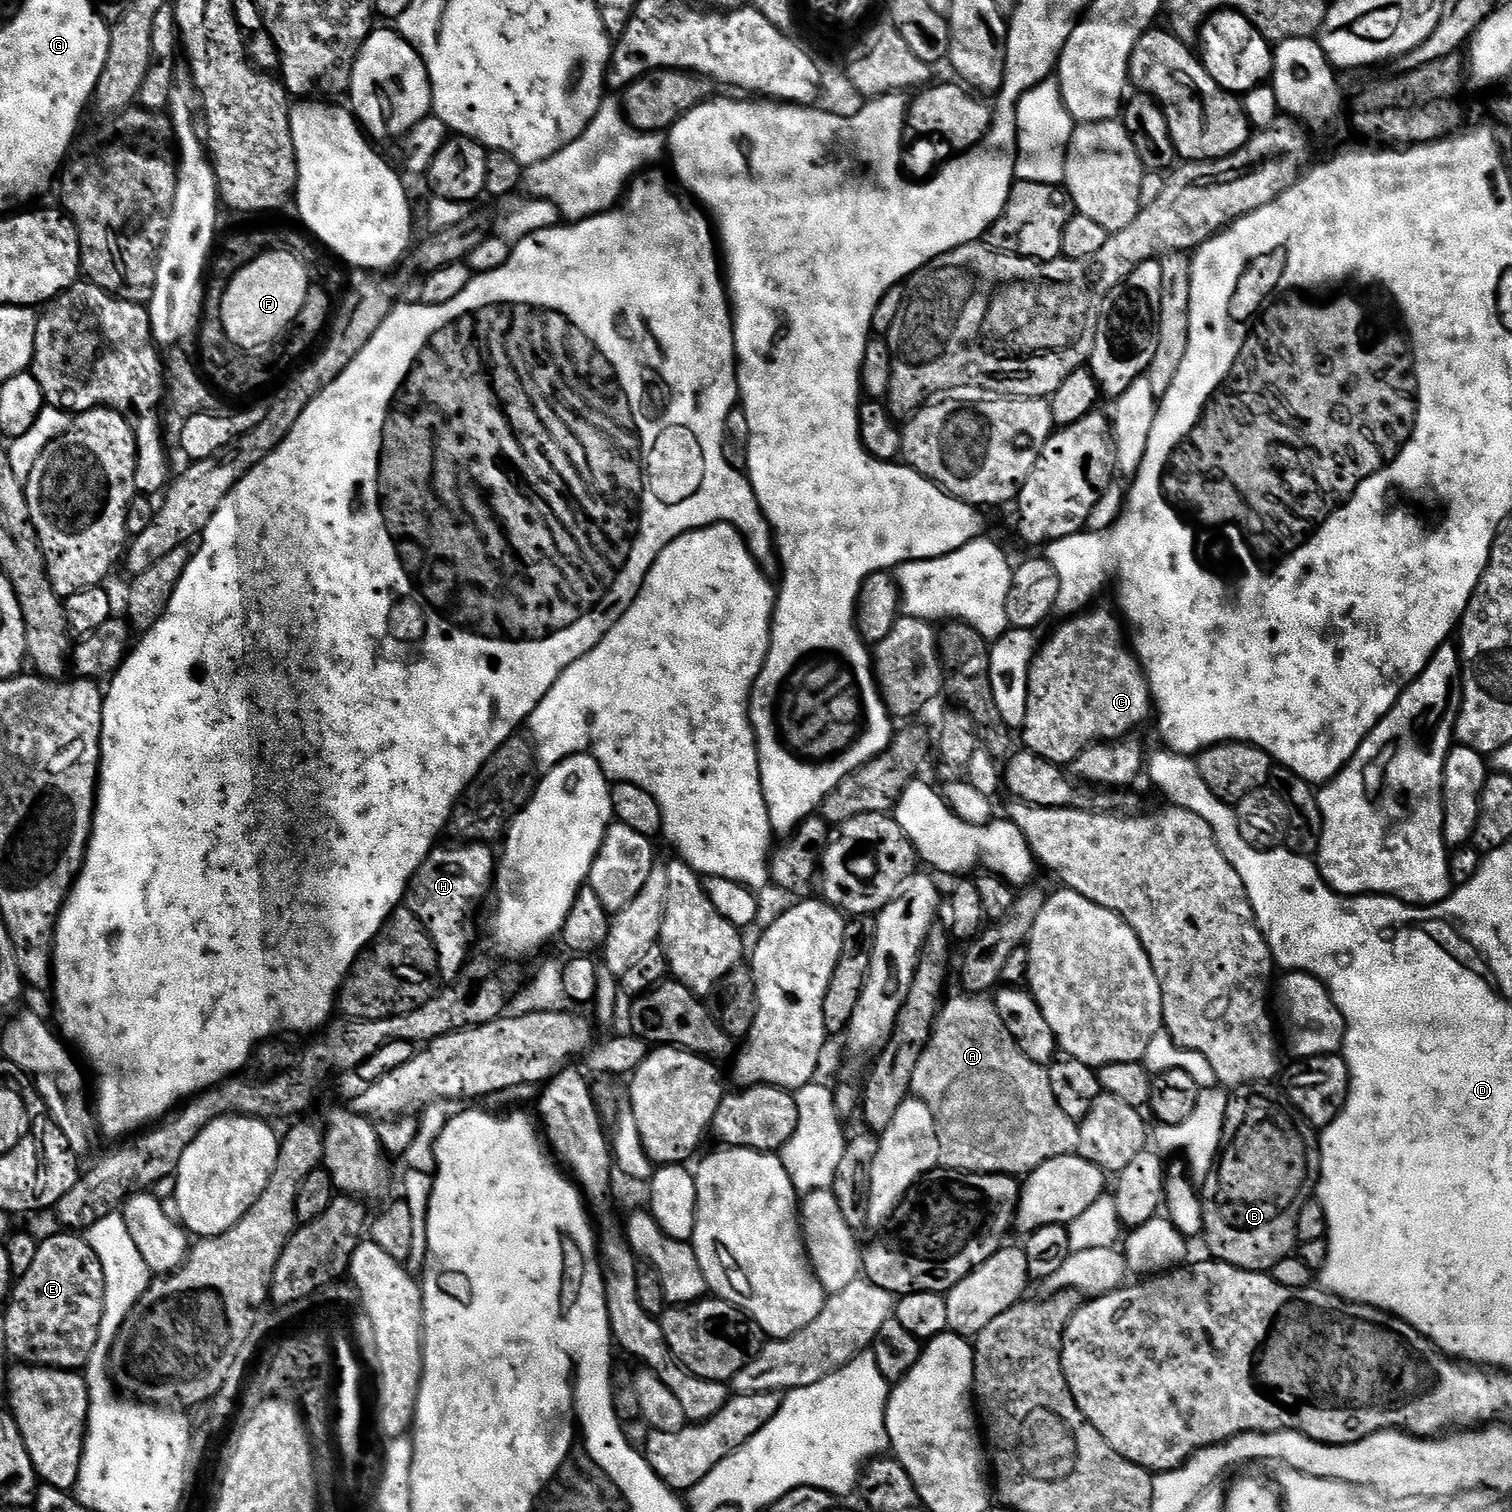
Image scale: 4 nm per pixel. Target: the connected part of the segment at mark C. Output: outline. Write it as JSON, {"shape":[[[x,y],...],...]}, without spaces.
{"shape":[[[1095,608],[1069,616],[1060,622],[1064,624],[1058,625],[1053,630],[1052,637],[1041,643],[1028,671],[1023,747],[1061,766],[1071,765],[1072,760],[1078,758],[1078,754],[1082,754],[1082,750],[1086,750],[1091,744],[1131,737],[1135,733],[1132,731],[1154,712],[1152,691],[1148,689],[1144,667],[1140,665],[1135,652],[1130,650],[1125,629],[1117,613],[1112,613],[1108,608]]]}

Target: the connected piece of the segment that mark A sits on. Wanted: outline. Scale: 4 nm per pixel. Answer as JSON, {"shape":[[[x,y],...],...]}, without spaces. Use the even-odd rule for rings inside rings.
{"shape":[[[959,994],[953,1000],[943,1001],[943,1007],[937,1014],[936,1022],[929,1036],[928,1044],[922,1051],[922,1058],[915,1067],[912,1082],[911,1095],[920,1099],[930,1108],[934,1122],[937,1126],[938,1144],[941,1146],[940,1164],[946,1168],[953,1168],[955,1172],[983,1172],[985,1174],[999,1174],[1001,1176],[1023,1177],[1034,1171],[1042,1162],[1059,1156],[1070,1156],[1076,1152],[1078,1146],[1078,1134],[1080,1133],[1077,1121],[1066,1118],[1062,1106],[1054,1098],[1054,1089],[1050,1087],[1050,1074],[1045,1065],[1038,1062],[1030,1062],[1026,1054],[1014,1042],[1010,1030],[1006,1030],[1006,1022],[1002,1022],[1002,1014],[998,1014],[995,999],[984,994]]]}

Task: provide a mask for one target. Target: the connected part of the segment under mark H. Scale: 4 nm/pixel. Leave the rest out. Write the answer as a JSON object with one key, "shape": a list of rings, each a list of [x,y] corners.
{"shape":[[[482,842],[454,844],[452,848],[437,845],[408,884],[406,906],[420,919],[434,942],[443,981],[455,981],[470,958],[468,947],[472,936],[468,933],[467,920],[476,904],[482,903],[487,894],[489,897],[495,881],[496,856],[489,848]]]}

